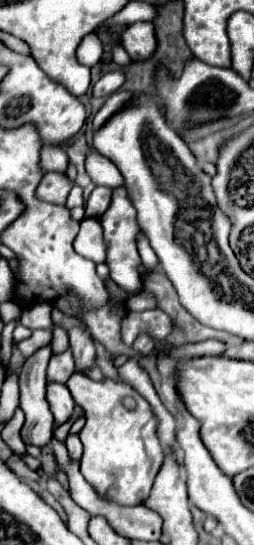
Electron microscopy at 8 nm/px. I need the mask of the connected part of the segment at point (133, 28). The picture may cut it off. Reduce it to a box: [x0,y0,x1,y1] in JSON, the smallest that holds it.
[121,22,155,60]

